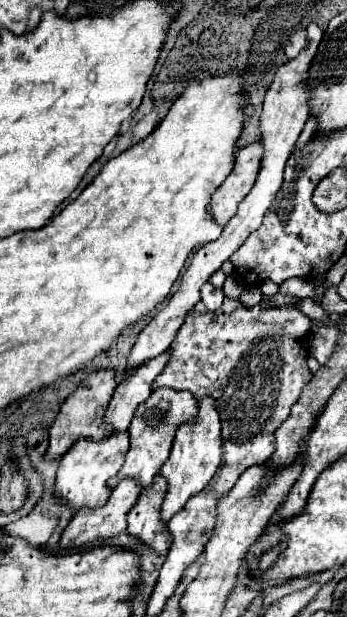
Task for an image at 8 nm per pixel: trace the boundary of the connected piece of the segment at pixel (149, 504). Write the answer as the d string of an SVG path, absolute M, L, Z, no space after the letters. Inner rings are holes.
M158 474L150 490L142 490L138 502L128 512L128 534L146 544L150 552L158 556L164 556L170 546L170 538L166 538L166 532L162 530L162 522L158 522L164 496L166 482L162 482L162 474Z

